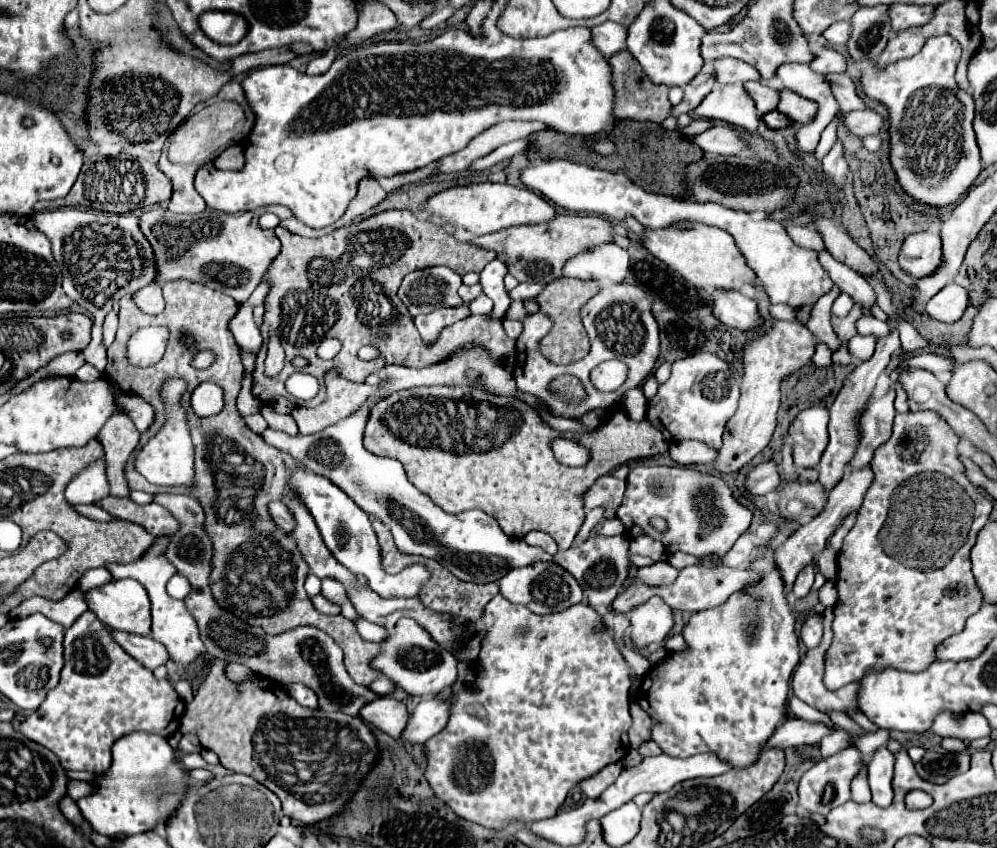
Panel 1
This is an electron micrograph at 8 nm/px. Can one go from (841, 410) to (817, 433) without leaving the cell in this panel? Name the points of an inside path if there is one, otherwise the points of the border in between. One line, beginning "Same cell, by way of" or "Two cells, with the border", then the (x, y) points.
Two cells, with the border (817, 467), (822, 453), (825, 453), (830, 441), (828, 433), (829, 408)

